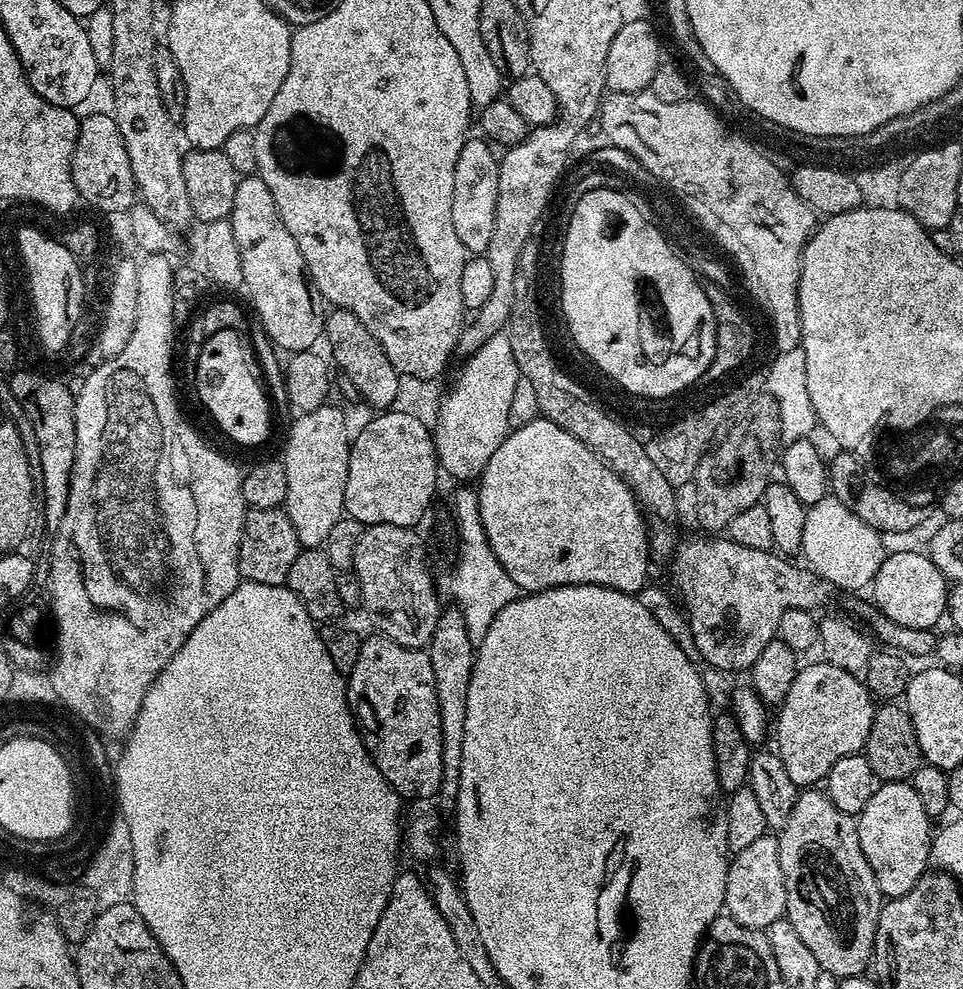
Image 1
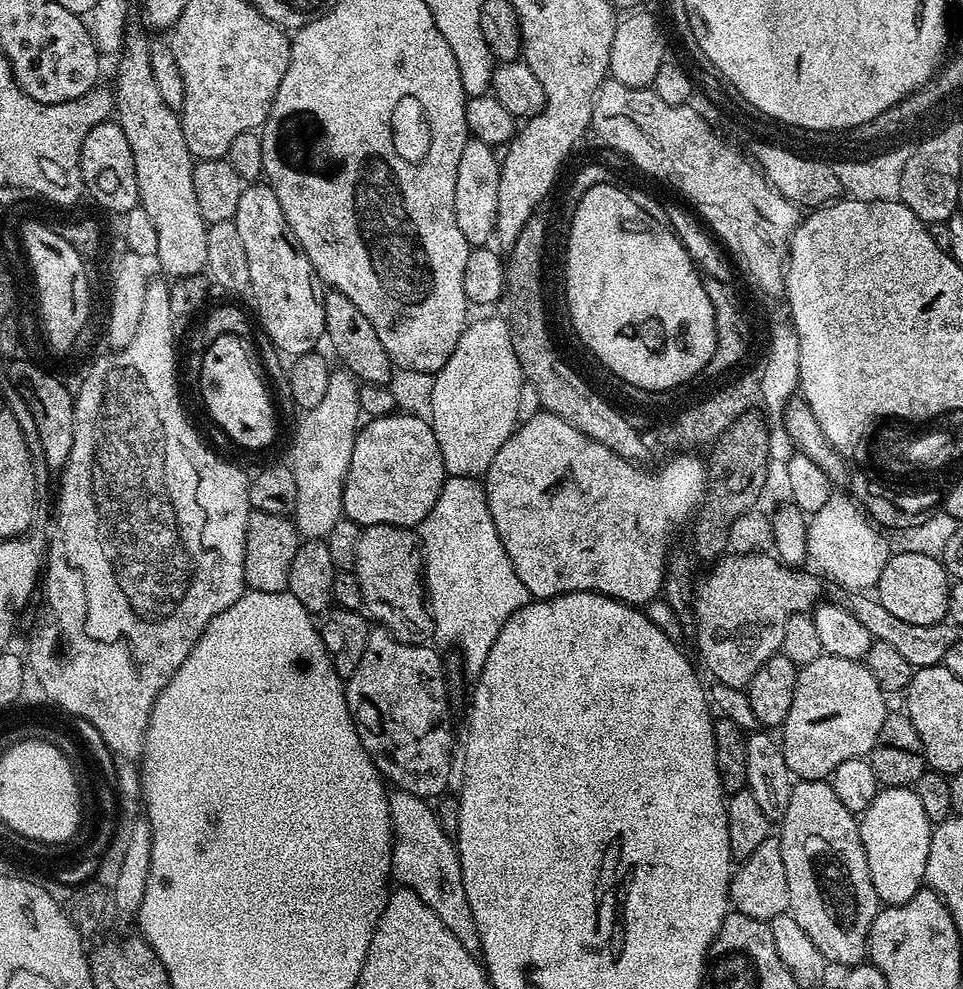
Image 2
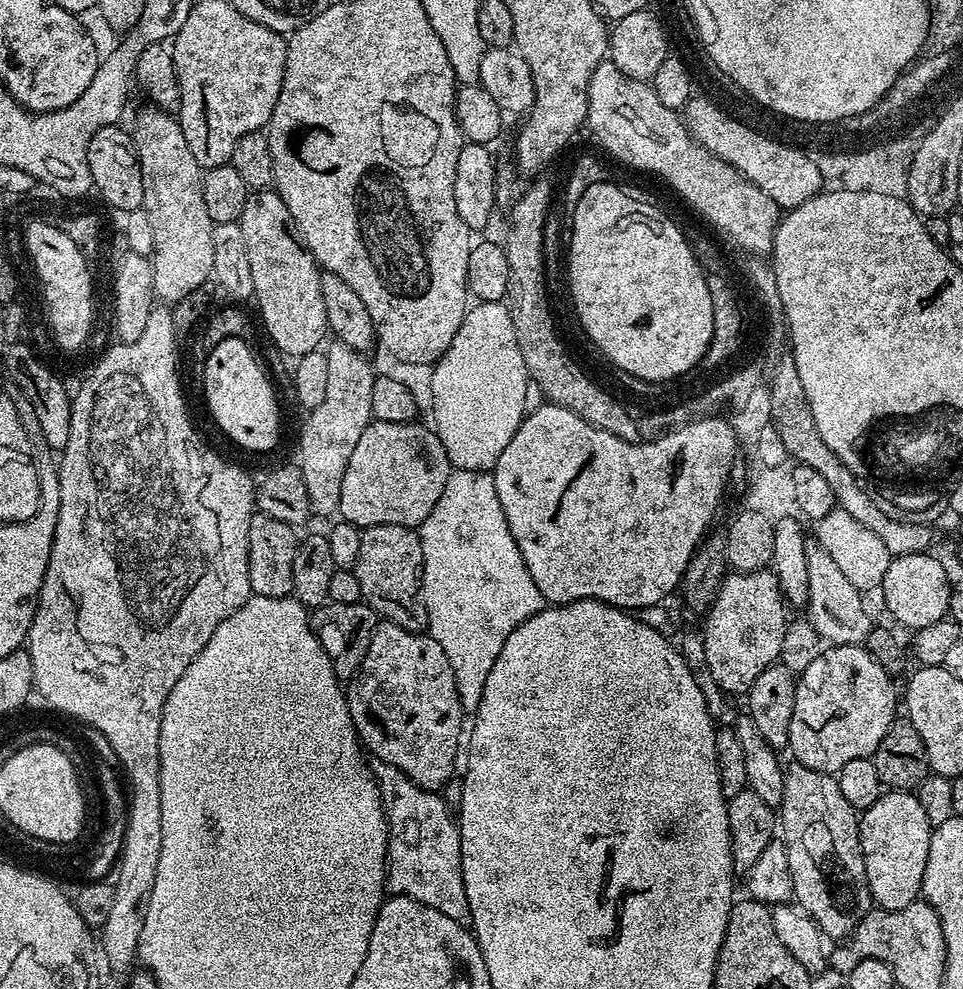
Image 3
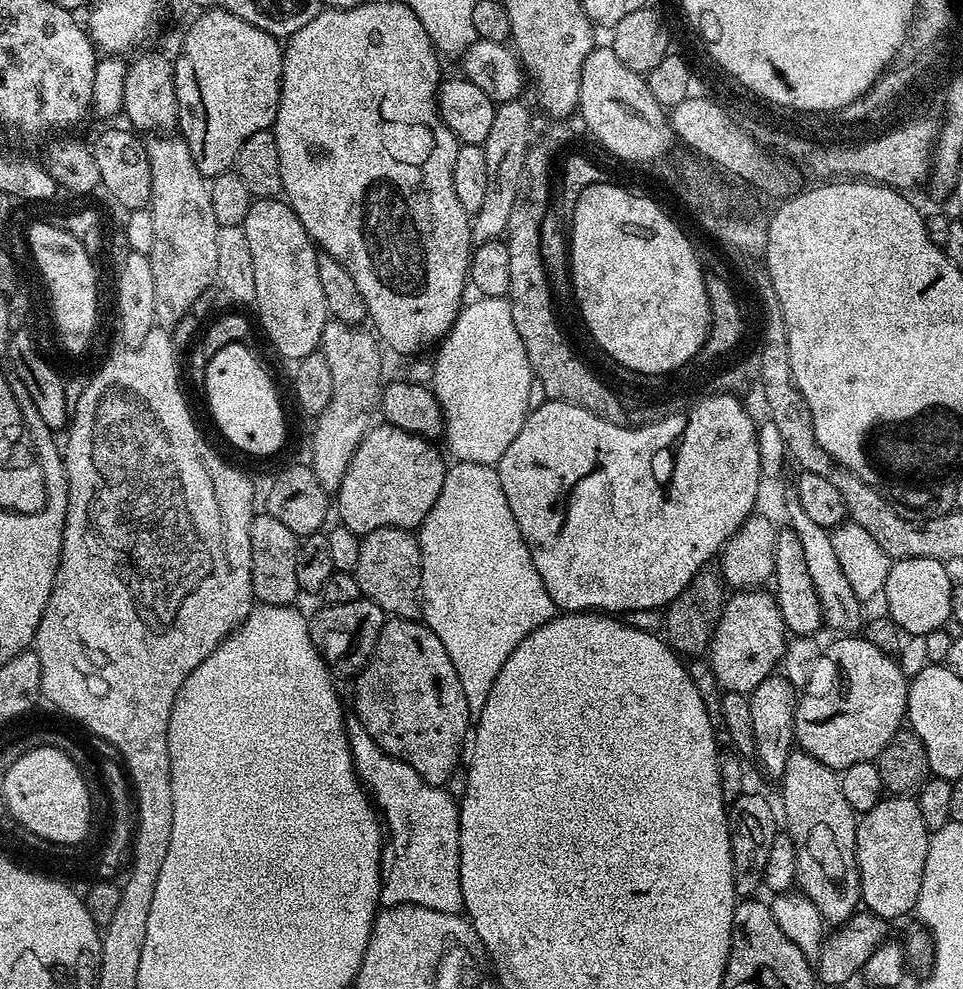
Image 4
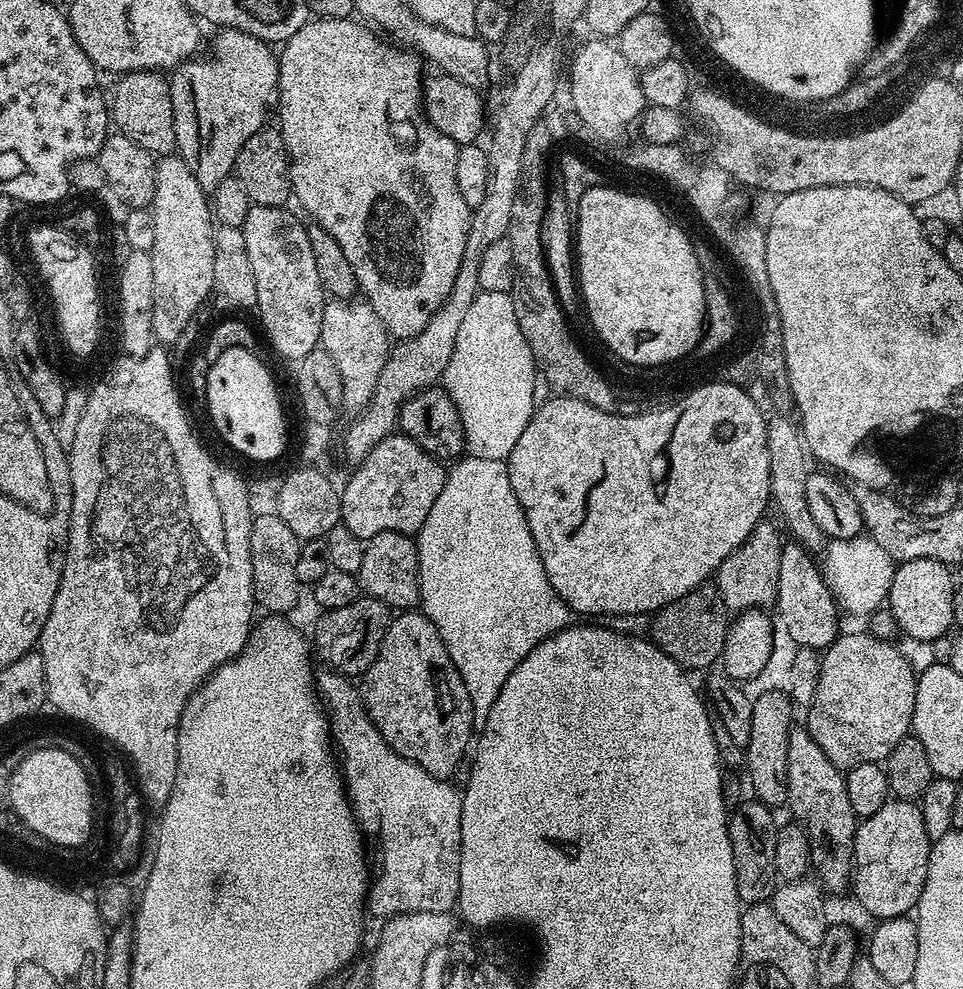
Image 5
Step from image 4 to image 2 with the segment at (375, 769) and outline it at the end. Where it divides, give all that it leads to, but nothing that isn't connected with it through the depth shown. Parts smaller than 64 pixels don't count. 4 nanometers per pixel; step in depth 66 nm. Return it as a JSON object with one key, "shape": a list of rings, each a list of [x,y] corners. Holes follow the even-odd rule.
{"shape":[[[393,791],[388,798],[388,809],[392,815],[392,875],[399,880],[407,880],[405,888],[423,896],[426,906],[446,922],[446,926],[466,946],[466,950],[476,954],[480,950],[478,926],[466,898],[466,886],[462,882],[460,854],[451,835],[444,833],[436,812],[429,801],[409,792]]]}

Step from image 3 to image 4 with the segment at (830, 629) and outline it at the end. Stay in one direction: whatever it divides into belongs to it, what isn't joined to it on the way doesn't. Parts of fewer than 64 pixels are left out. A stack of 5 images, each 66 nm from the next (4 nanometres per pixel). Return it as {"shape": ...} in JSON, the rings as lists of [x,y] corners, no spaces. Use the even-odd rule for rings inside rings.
{"shape":[[[789,495],[786,502],[787,527],[798,534],[798,542],[802,542],[802,550],[806,557],[806,566],[810,566],[810,578],[814,578],[814,590],[818,590],[818,602],[822,606],[824,624],[832,627],[836,634],[852,634],[861,627],[861,601],[856,599],[854,590],[850,590],[850,582],[846,582],[846,574],[842,574],[842,566],[838,566],[838,554],[834,554],[834,542],[831,531],[813,520],[802,510],[796,495]]]}

